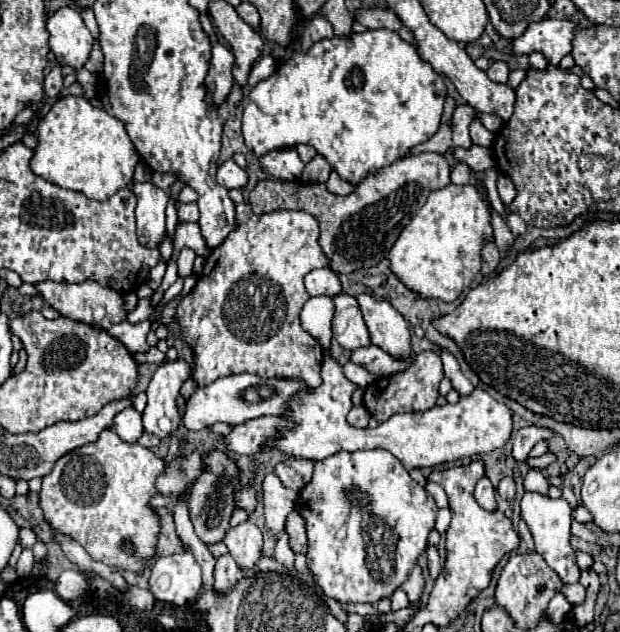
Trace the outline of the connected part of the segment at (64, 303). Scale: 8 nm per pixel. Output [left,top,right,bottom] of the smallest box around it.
[35,280,125,328]

